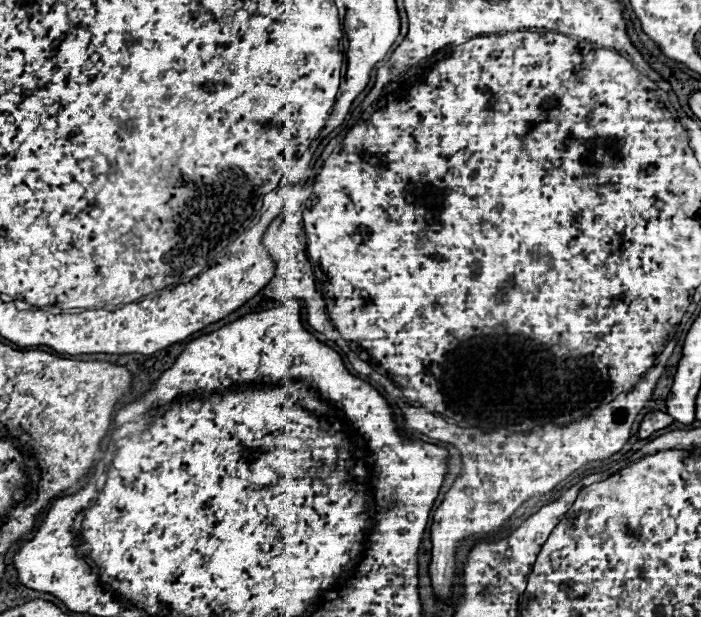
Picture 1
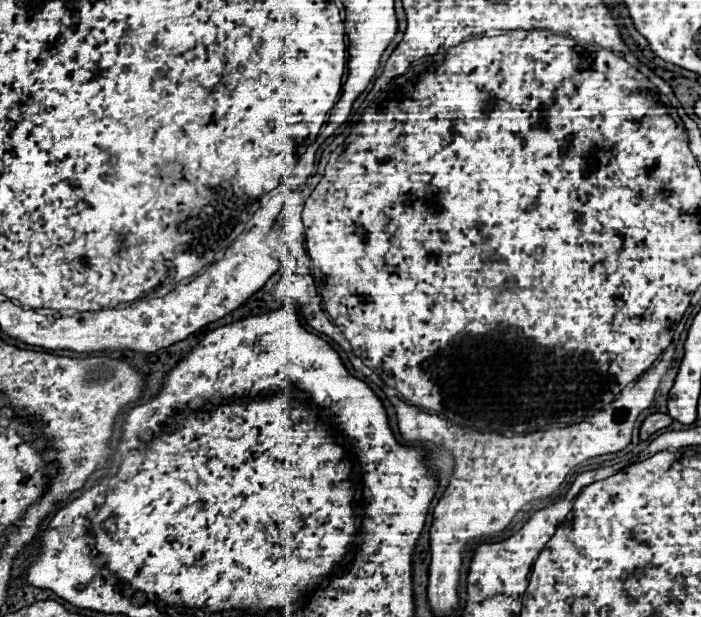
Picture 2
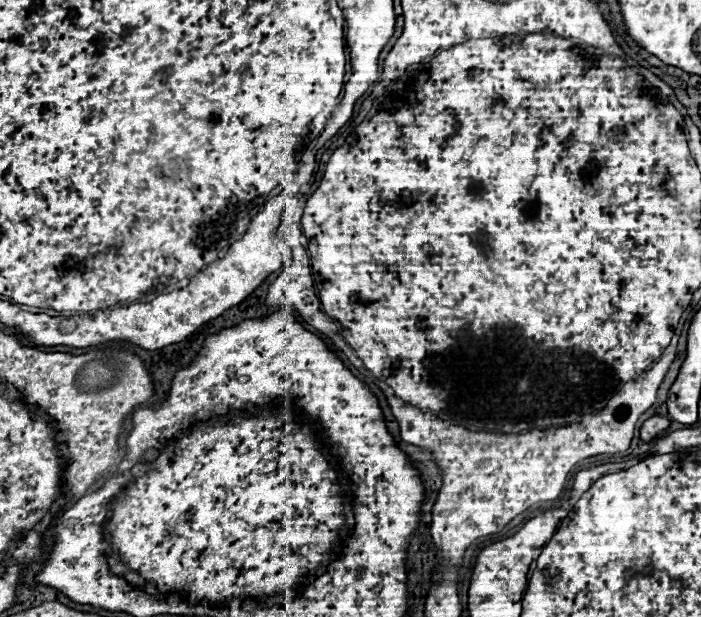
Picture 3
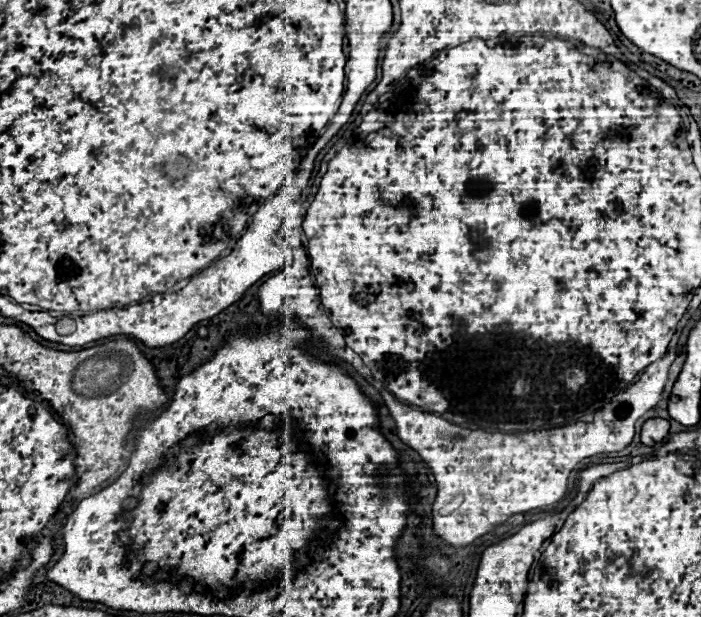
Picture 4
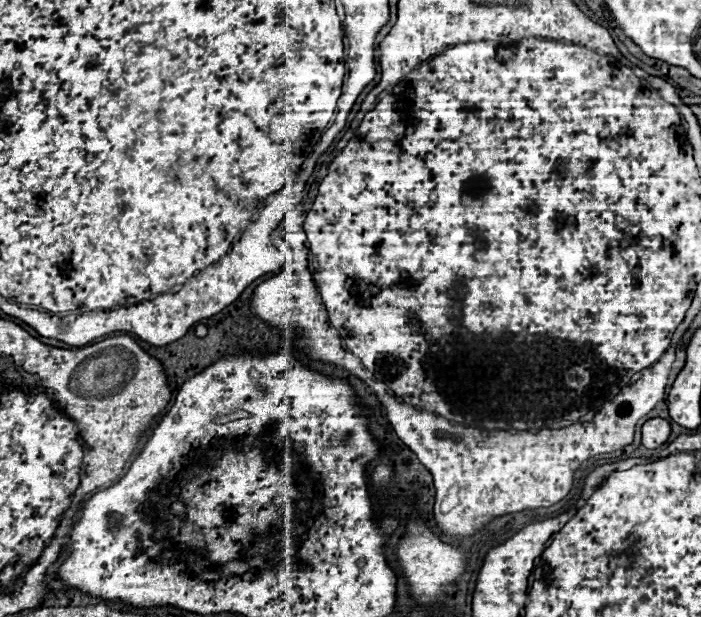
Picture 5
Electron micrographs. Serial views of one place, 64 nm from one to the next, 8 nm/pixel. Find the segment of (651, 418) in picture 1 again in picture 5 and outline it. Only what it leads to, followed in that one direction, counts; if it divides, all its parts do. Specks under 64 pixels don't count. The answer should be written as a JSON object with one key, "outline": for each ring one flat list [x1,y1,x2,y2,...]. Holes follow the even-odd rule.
{"outline":[[652,418,642,426,642,444,646,448,662,446,670,436,670,422,664,418]]}

